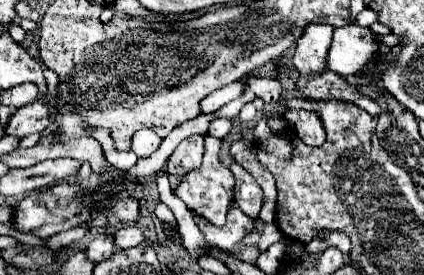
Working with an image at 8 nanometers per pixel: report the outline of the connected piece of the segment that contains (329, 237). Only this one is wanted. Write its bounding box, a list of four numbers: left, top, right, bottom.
[307,232,351,255]

